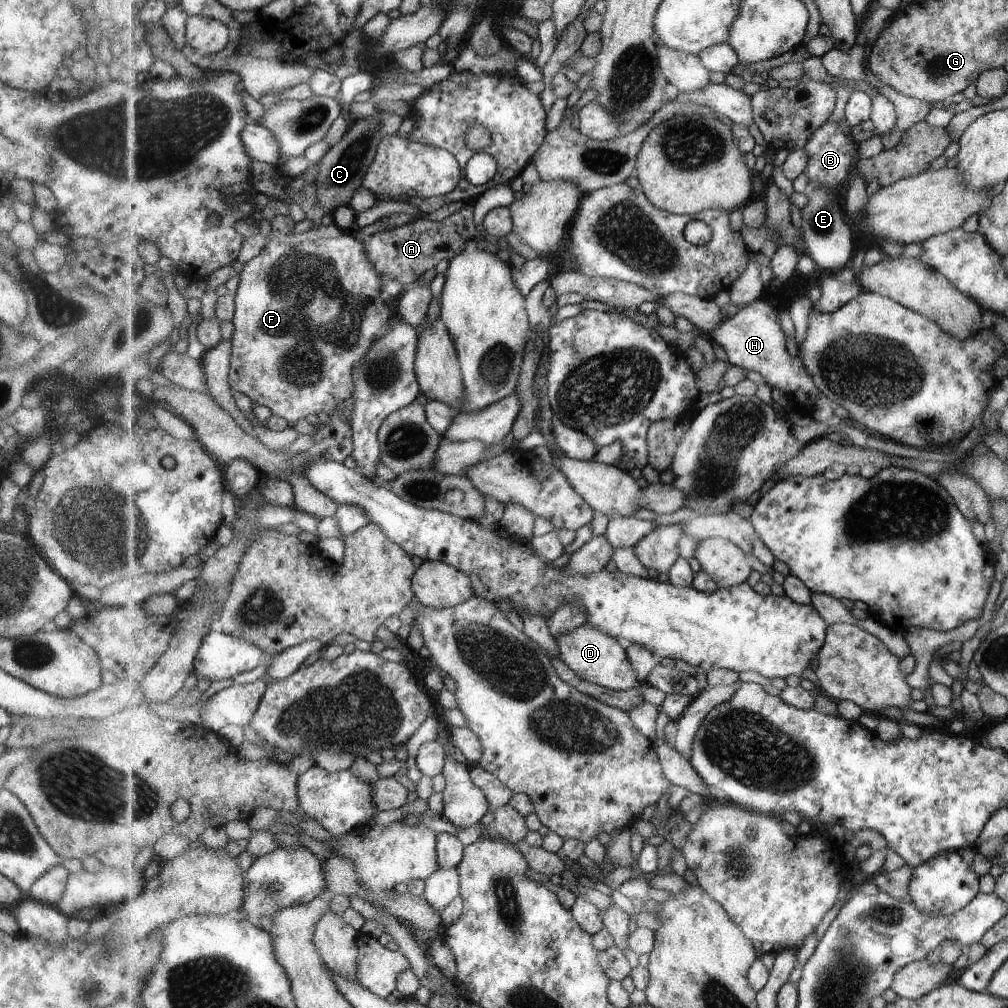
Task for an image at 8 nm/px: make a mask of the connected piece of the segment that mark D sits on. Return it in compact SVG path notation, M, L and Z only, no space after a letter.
M591 623L578 626L575 630L561 633L557 638L559 656L579 676L592 683L600 684L609 690L628 691L641 684L638 672L626 651L626 644L614 636L599 630Z

